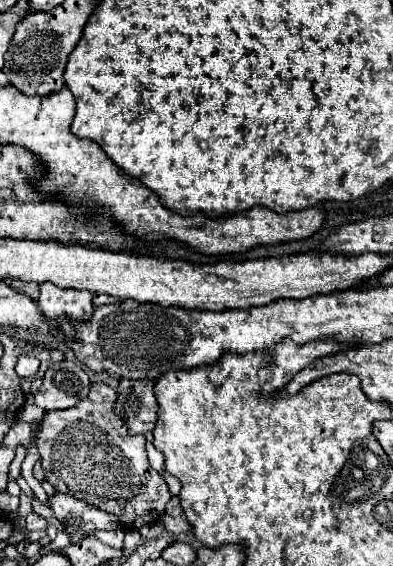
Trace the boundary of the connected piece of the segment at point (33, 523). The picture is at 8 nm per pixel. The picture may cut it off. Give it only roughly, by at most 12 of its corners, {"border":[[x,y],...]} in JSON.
{"border":[[35,512],[26,517],[28,531],[45,531],[48,522]]}

